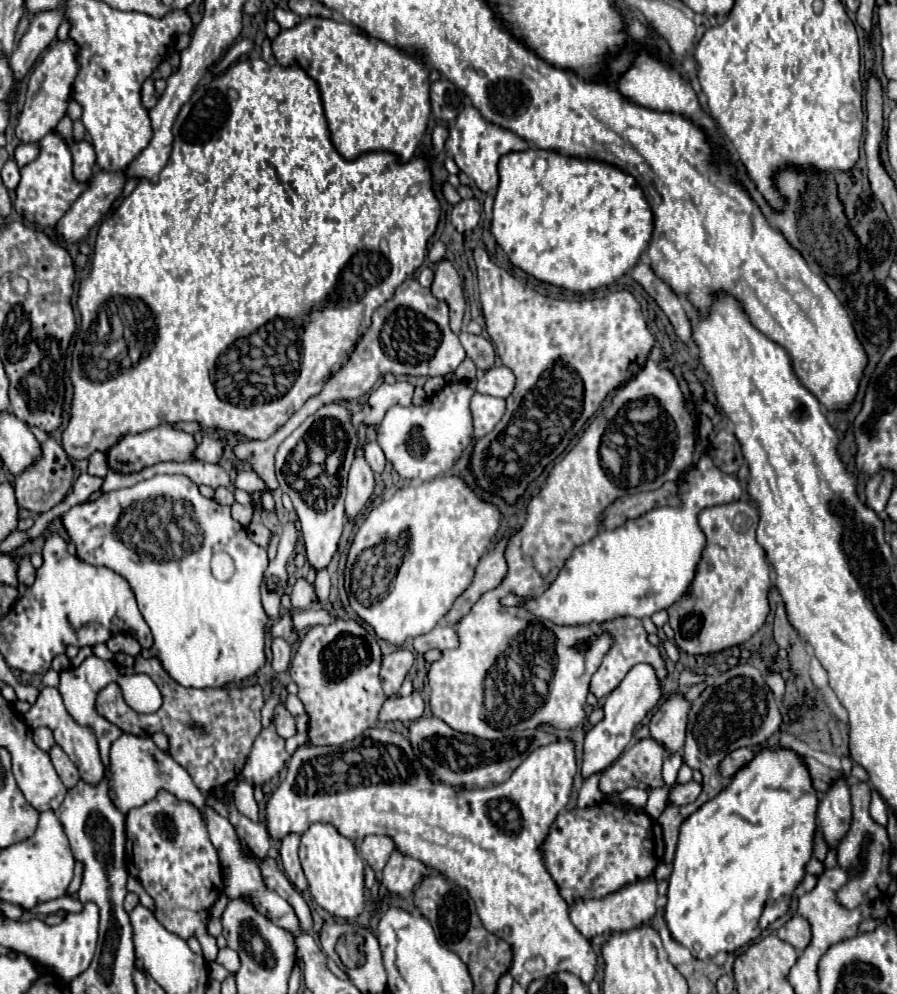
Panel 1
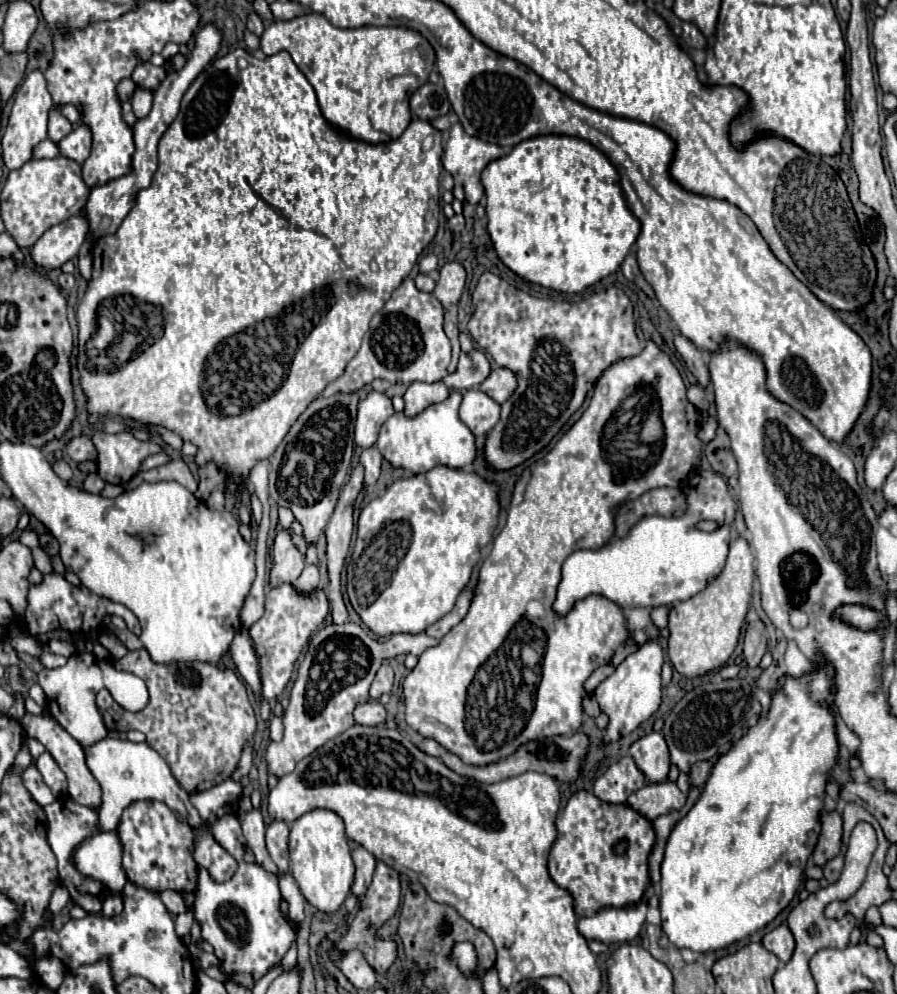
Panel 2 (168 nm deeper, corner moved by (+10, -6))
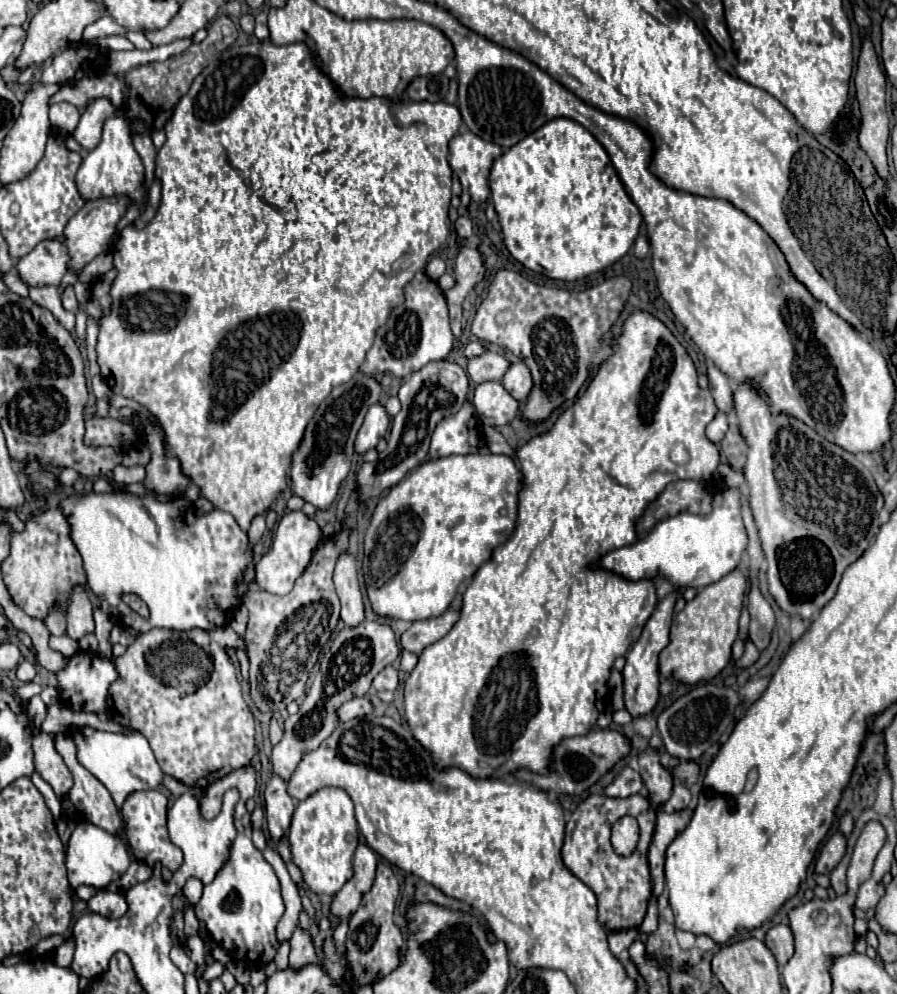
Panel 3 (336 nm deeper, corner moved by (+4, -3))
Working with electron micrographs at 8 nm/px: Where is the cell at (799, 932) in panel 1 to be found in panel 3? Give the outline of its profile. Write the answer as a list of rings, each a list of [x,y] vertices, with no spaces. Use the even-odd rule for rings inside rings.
[[[786,924],[772,926],[766,932],[764,944],[772,950],[772,954],[776,956],[776,962],[780,966],[784,966],[792,958],[792,954],[794,954],[794,936],[792,936],[790,926],[786,926]]]

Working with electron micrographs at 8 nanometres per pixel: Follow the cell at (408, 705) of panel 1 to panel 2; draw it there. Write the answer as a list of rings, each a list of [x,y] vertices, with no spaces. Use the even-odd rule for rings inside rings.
[[[368,701],[364,705],[358,705],[354,711],[354,719],[358,725],[382,725],[386,721],[386,707],[376,701]]]

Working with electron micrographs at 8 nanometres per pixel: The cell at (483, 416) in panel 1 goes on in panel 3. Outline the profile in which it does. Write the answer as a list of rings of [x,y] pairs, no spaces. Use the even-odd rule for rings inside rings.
[[[482,382],[480,386],[476,386],[474,406],[484,426],[510,424],[520,410],[518,402],[502,386],[502,382]]]

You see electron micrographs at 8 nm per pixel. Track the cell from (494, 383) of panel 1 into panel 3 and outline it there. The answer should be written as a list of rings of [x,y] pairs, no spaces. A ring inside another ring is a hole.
[[[516,362],[510,366],[510,370],[502,378],[504,388],[516,398],[516,400],[526,400],[528,392],[532,390],[532,374],[528,372],[528,366],[524,362]]]

